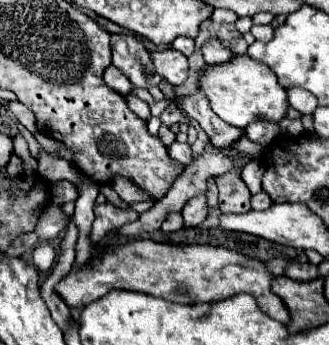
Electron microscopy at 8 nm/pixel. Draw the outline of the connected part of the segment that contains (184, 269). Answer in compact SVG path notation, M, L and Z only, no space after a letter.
M136 240L122 246L108 246L102 260L92 258L80 270L72 272L56 286L56 292L66 300L70 308L86 306L110 290L134 290L142 294L152 294L178 304L200 304L200 302L220 302L236 294L252 294L260 308L274 320L288 324L290 312L280 296L276 296L270 286L274 274L266 268L266 262L258 258L248 258L236 250L222 246L172 246L152 240Z

